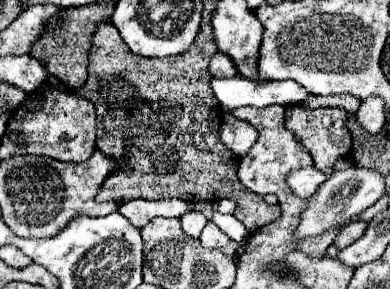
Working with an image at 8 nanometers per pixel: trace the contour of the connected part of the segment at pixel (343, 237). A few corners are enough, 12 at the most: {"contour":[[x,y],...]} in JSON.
{"contour":[[352,221],[338,233],[338,249],[352,245],[364,235],[368,223]]}

